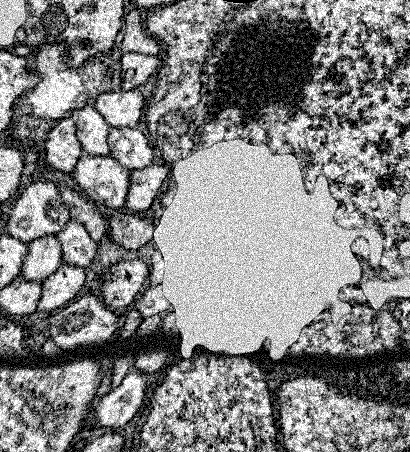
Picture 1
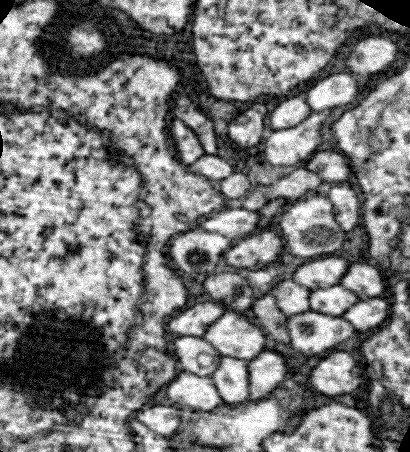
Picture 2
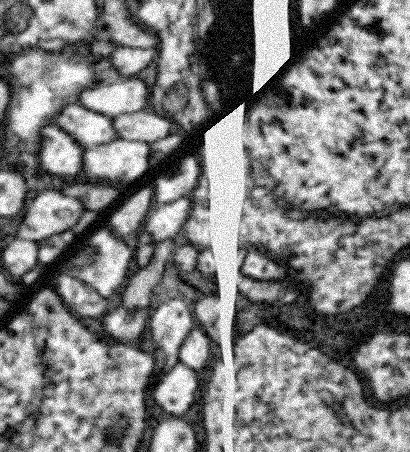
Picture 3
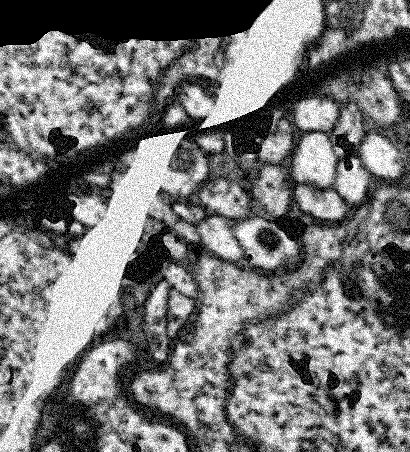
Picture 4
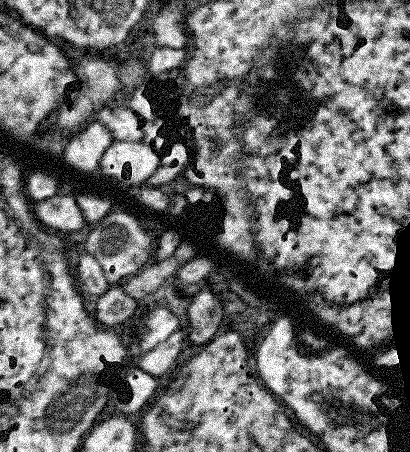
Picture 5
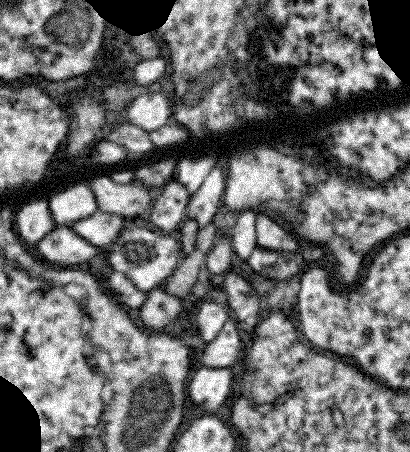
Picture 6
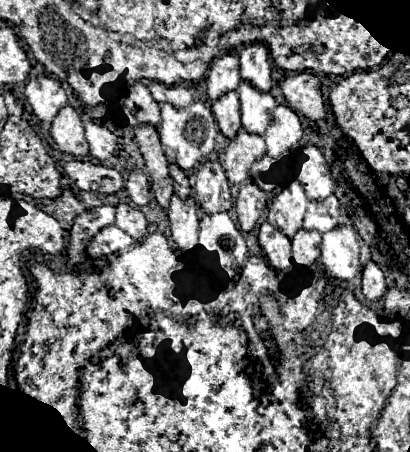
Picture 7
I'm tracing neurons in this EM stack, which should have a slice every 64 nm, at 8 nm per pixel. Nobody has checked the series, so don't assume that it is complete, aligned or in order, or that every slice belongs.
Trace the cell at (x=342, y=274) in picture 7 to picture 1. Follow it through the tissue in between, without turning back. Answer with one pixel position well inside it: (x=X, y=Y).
(x=121, y=107)

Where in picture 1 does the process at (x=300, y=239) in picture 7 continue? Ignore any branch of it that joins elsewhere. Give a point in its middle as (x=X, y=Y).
(x=132, y=148)

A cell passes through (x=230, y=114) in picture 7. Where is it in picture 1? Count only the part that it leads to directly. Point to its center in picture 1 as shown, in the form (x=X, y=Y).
(x=56, y=292)

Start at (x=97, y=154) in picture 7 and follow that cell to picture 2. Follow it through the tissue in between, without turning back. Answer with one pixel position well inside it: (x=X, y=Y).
(x=284, y=147)

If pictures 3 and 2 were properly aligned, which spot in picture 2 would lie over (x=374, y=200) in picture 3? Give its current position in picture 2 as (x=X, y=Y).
(x=74, y=137)

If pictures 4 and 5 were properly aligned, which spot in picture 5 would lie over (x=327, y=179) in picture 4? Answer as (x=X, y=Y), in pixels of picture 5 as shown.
(x=146, y=156)

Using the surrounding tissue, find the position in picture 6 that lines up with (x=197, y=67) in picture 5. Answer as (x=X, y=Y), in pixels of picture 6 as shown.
(x=174, y=74)

